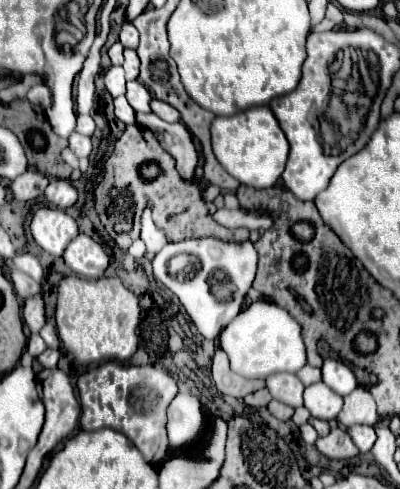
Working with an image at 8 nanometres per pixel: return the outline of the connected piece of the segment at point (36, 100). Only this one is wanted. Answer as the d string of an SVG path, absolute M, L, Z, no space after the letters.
M32 85L32 87L28 89L26 97L28 97L28 101L30 101L32 105L46 105L46 107L50 107L50 103L52 103L50 91L48 91L46 85Z

